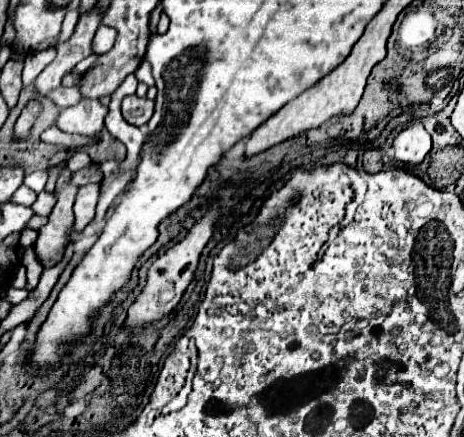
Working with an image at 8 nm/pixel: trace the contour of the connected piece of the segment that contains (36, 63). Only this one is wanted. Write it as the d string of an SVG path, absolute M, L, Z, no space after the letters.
M49 48L40 52L30 52L24 59L24 68L22 71L23 87L32 84L38 74L56 57L56 49Z

